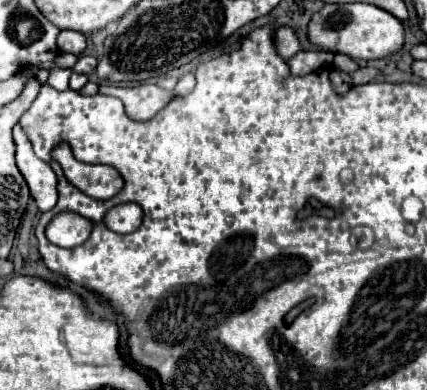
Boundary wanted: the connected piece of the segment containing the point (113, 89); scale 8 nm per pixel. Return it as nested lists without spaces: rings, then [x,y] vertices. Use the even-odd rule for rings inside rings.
[[[100,84],[98,94],[120,98],[126,114],[134,118],[136,122],[146,122],[154,118],[154,114],[160,110],[160,102],[170,102],[174,98],[170,90],[158,88],[156,84],[140,84],[140,86],[130,86],[130,88]]]

